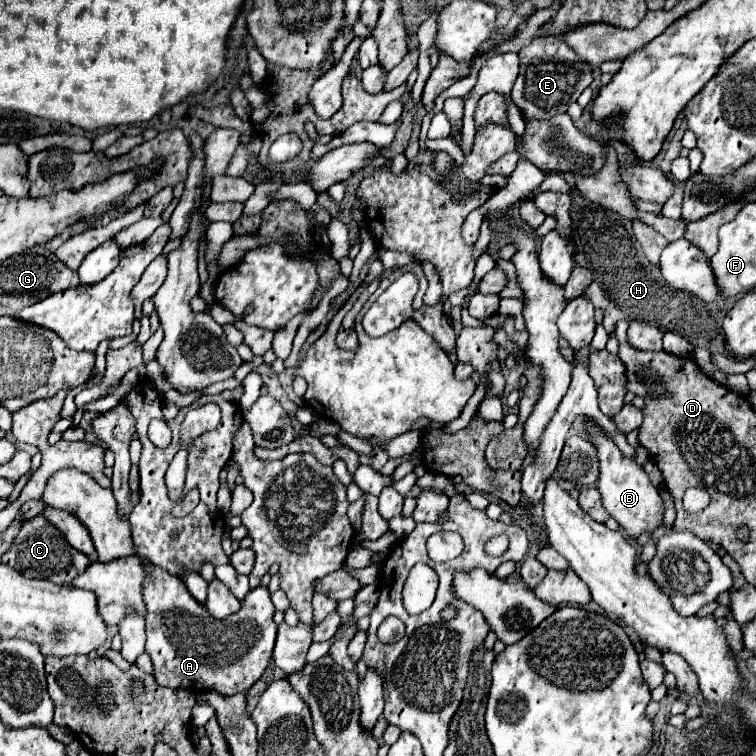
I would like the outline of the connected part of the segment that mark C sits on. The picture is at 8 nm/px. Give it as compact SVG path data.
M38 514L32 520L22 522L22 528L20 528L18 536L14 538L14 544L2 556L2 564L8 564L14 570L18 570L30 578L44 578L54 584L70 584L74 580L74 576L82 574L86 570L90 560L82 552L74 550L66 542L62 532L58 532L58 528L54 528L54 524L50 524L46 520L46 516Z

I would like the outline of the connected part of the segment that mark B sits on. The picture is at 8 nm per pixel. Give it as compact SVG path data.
M590 428L590 434L598 448L598 458L600 458L598 490L602 494L602 502L608 514L624 528L624 532L630 538L638 538L644 532L654 532L656 528L660 528L664 524L664 504L658 490L652 486L648 474L634 460L628 460L618 450L618 446L612 440L604 438L598 430Z

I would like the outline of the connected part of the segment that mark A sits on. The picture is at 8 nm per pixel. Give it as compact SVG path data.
M146 562L144 566L146 580L142 584L142 598L146 600L146 654L152 658L156 682L168 688L190 688L198 692L216 690L224 696L248 690L264 674L272 658L276 624L272 620L274 604L270 600L270 592L266 588L250 590L242 600L242 608L234 616L226 620L216 620L202 604L198 604L190 596L180 578L170 576L166 570L152 566L150 562Z

